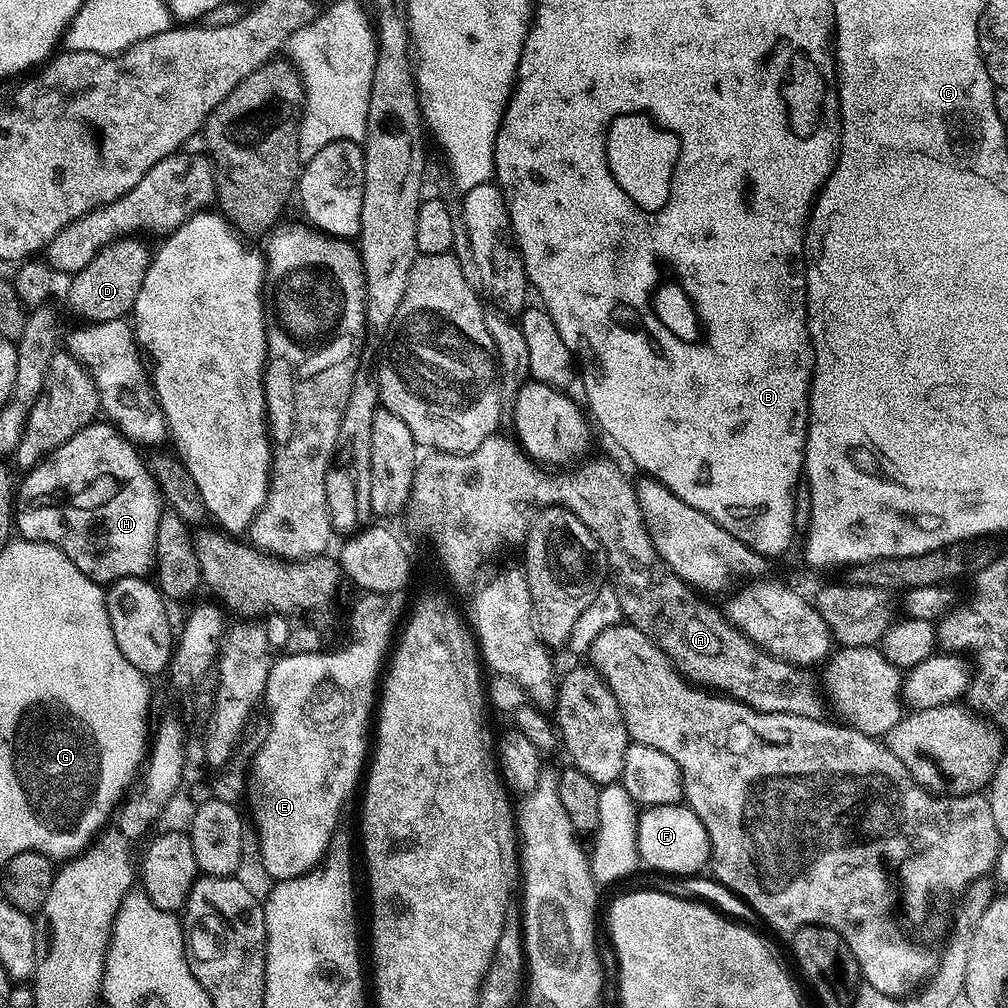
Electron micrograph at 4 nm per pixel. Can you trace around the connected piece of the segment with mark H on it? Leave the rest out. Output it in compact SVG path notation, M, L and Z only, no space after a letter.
M93 422L87 424L70 442L58 446L49 456L44 457L40 463L23 473L24 481L19 481L18 491L14 496L14 528L25 540L41 540L43 544L53 544L60 549L60 555L68 559L68 563L74 565L77 572L83 574L89 580L95 580L101 586L112 584L127 576L147 577L153 571L156 562L156 539L158 538L158 518L162 511L162 497L156 486L156 479L152 476L145 457L139 456L137 445L123 435L111 423Z

